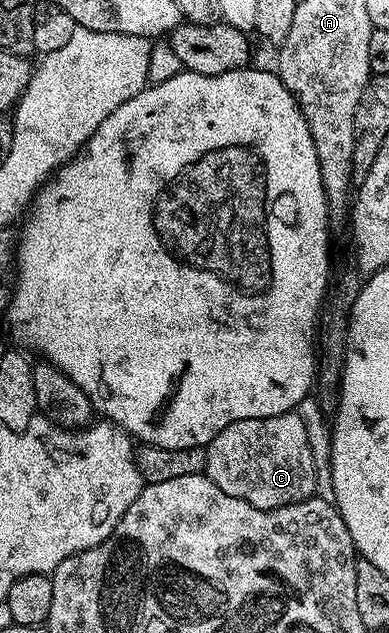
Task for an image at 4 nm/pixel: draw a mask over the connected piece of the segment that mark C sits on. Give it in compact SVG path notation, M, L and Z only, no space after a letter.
M296 412L238 420L222 428L222 432L218 432L218 436L214 436L214 440L210 440L204 450L204 474L211 482L218 484L218 488L222 488L226 496L238 496L238 500L246 500L246 504L263 510L301 502L316 493L314 461L306 426Z

